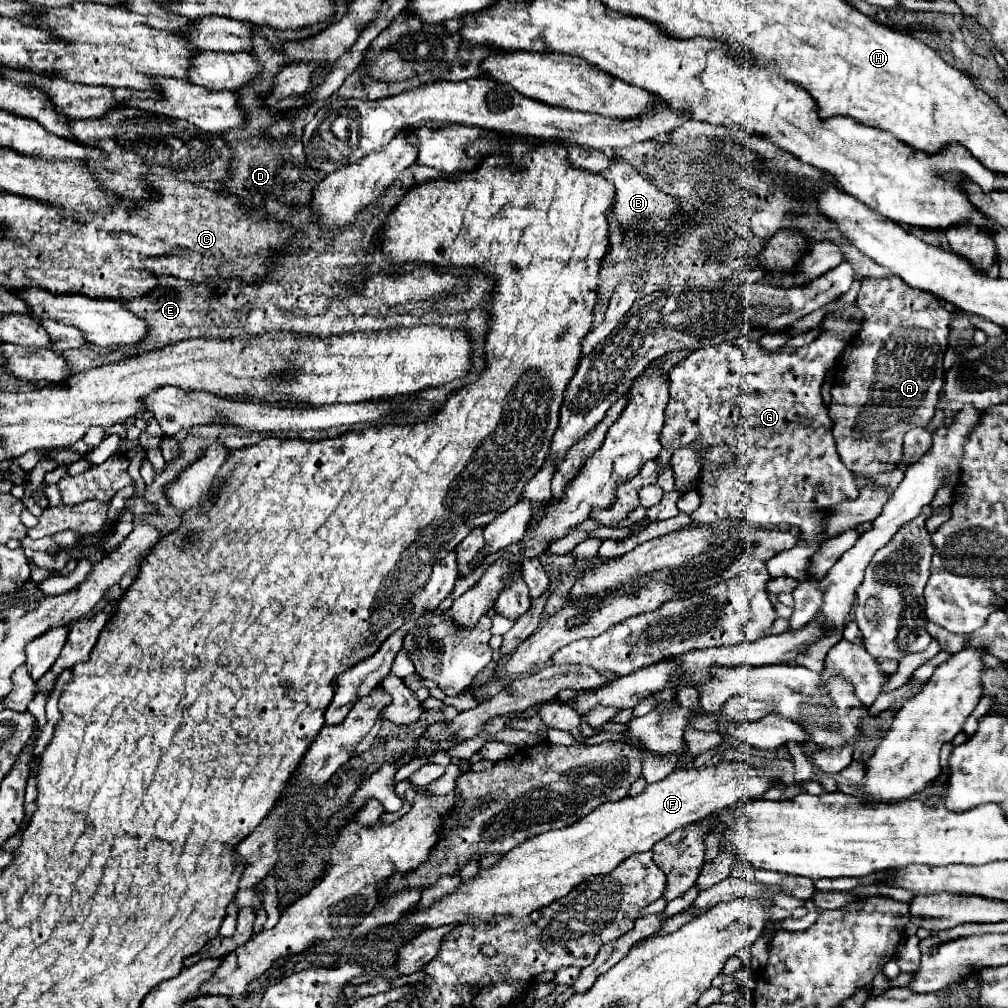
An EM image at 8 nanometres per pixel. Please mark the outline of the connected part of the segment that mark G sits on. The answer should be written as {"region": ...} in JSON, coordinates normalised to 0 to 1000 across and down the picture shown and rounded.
{"region":[[[846,300],[838,302],[832,310],[818,312],[818,315],[814,317],[814,323],[818,327],[799,345],[779,343],[763,353],[757,349],[753,339],[747,339],[741,333],[733,333],[713,343],[688,347],[664,369],[666,397],[660,409],[662,417],[656,429],[656,440],[660,444],[676,444],[684,438],[693,437],[699,442],[693,468],[695,502],[686,510],[688,518],[705,520],[719,514],[733,514],[749,520],[773,520],[779,516],[795,524],[793,538],[787,544],[773,548],[771,552],[761,556],[761,565],[766,573],[785,571],[793,575],[791,583],[787,585],[789,601],[783,623],[795,623],[795,619],[801,619],[813,607],[813,601],[816,601],[814,577],[803,569],[803,562],[805,552],[818,538],[822,504],[838,496],[848,496],[852,492],[852,486],[846,478],[846,468],[836,462],[828,446],[828,437],[824,431],[826,419],[814,397],[814,381],[818,377],[818,369],[820,365],[830,361],[834,349],[842,339],[838,333],[834,333],[834,327],[852,323],[852,319],[848,317],[850,310],[854,310],[854,306],[850,304],[850,300]]]}

